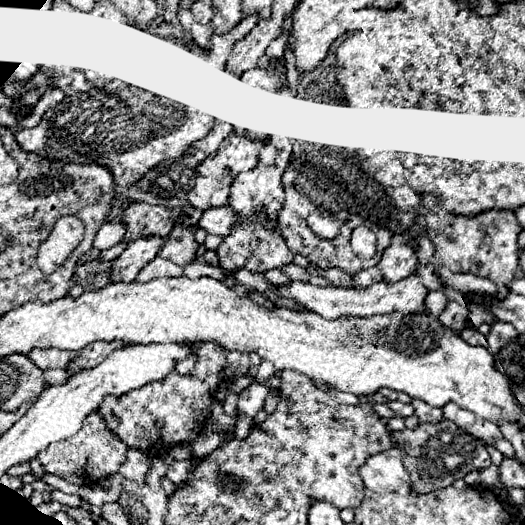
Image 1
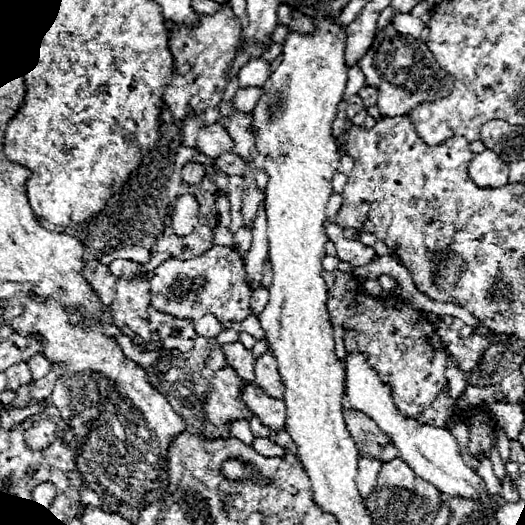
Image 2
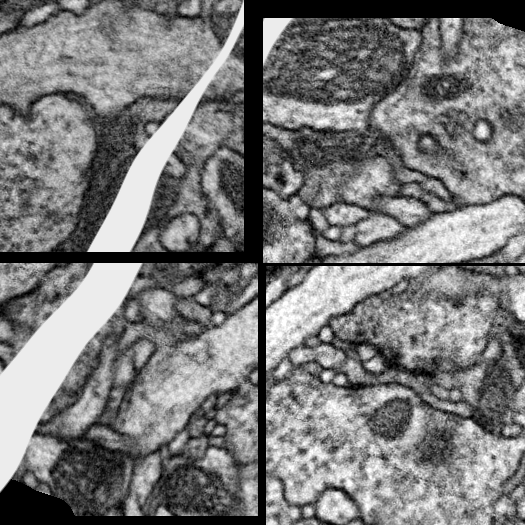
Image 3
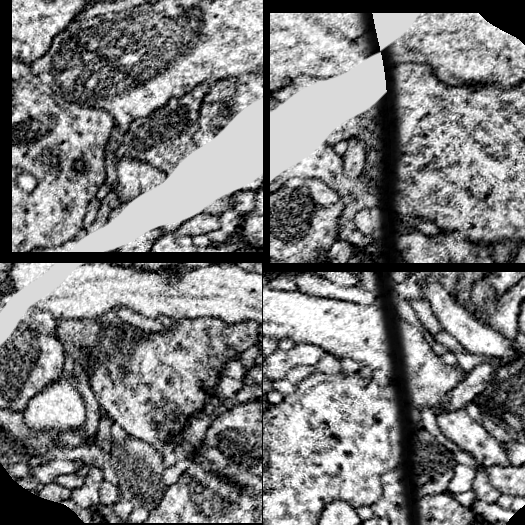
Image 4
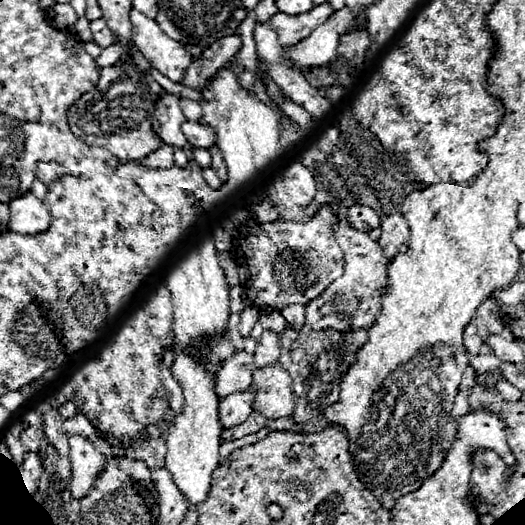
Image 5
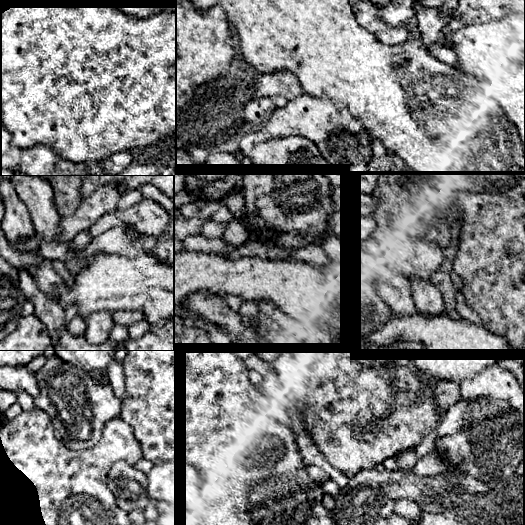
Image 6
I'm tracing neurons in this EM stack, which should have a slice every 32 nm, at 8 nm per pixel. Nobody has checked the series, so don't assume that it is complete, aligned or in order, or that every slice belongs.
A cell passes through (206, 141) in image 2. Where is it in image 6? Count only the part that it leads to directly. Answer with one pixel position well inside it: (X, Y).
(148, 216)

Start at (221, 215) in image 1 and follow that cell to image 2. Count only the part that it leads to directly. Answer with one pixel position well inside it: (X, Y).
(209, 325)

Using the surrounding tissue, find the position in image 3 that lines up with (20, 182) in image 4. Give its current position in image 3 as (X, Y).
(488, 127)

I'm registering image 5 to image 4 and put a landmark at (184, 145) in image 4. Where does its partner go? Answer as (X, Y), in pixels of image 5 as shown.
(309, 337)

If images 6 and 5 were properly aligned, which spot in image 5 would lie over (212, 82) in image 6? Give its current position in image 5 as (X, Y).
(411, 168)

